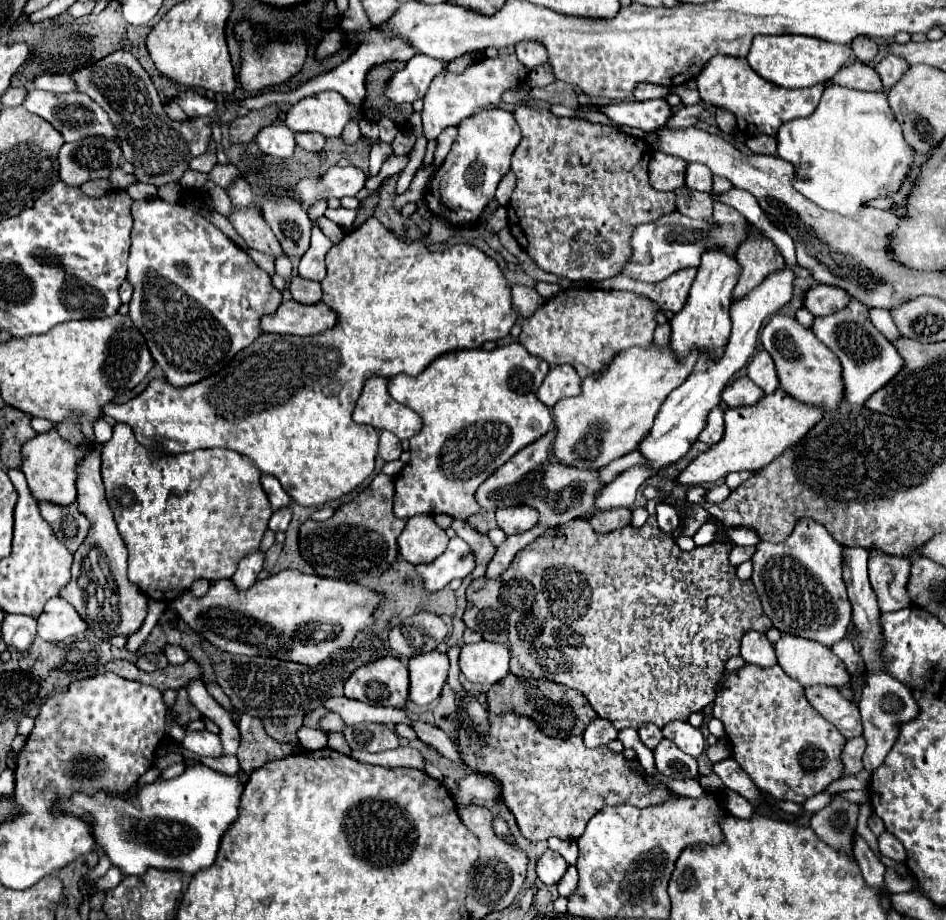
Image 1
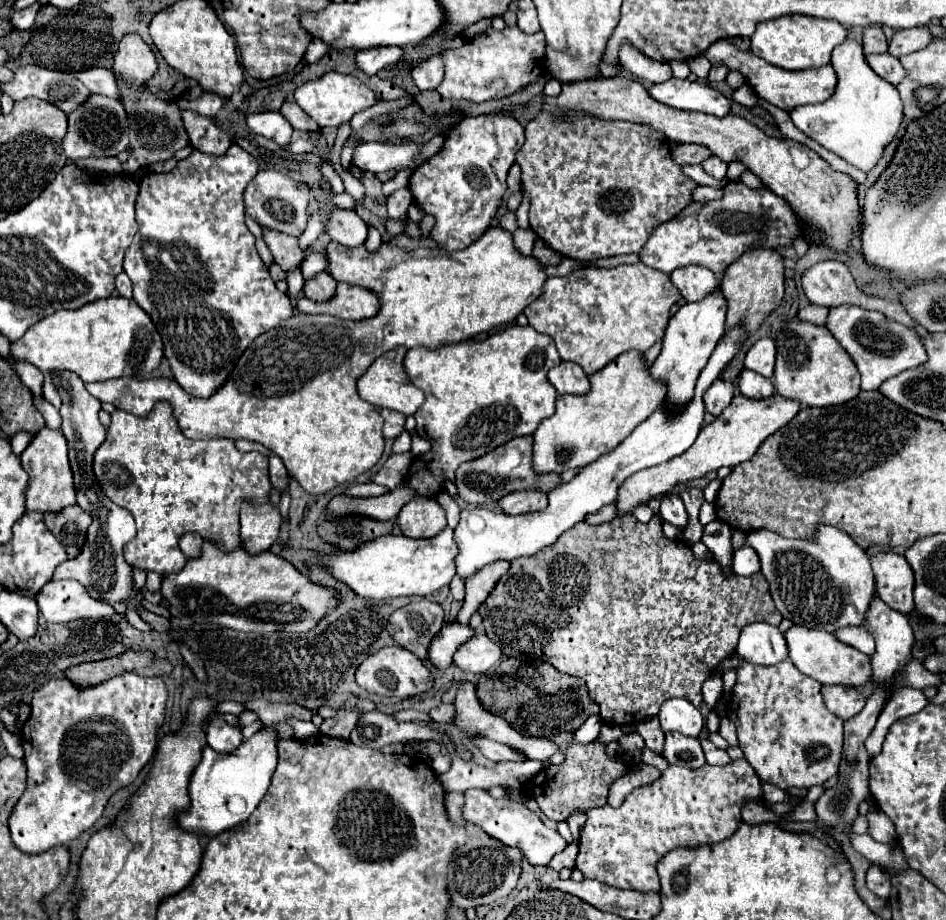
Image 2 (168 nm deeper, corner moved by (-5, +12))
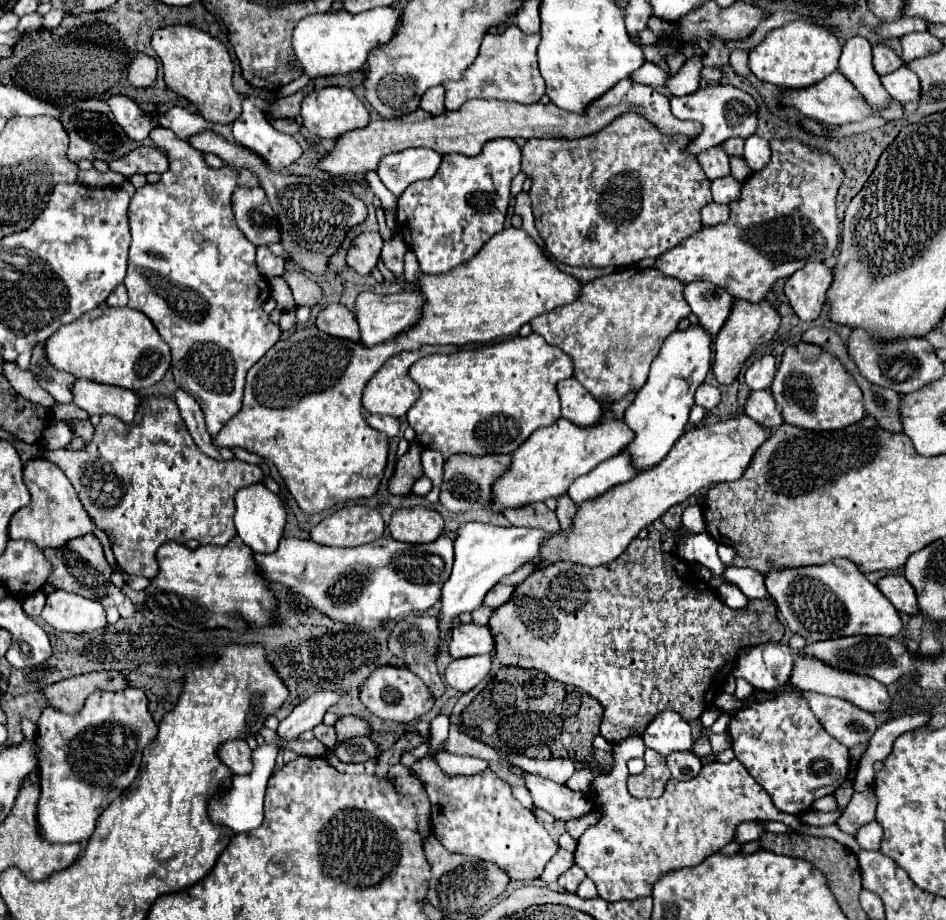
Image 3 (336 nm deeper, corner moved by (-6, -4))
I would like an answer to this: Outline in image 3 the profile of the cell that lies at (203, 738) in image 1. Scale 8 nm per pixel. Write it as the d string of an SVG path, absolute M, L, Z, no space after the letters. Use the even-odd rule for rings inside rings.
M244 740L226 742L224 746L220 746L218 756L234 774L252 772L252 750Z

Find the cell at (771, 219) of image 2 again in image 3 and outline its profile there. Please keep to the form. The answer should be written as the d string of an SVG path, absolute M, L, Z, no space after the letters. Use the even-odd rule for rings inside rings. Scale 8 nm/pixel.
M776 138L776 140L772 140L772 142L770 142L770 150L772 150L770 162L768 162L762 170L752 172L752 176L750 176L750 178L744 182L744 186L742 186L742 196L740 196L740 200L734 200L734 202L730 204L730 210L732 210L732 212L730 212L728 222L718 224L718 226L712 226L712 228L704 226L696 236L690 236L688 240L684 240L684 242L678 244L676 248L668 250L664 256L660 256L660 258L656 260L656 268L660 268L666 276L674 276L674 278L682 280L684 284L694 282L694 280L708 280L708 282L712 282L712 284L716 284L716 286L728 290L728 294L732 294L734 298L750 300L750 302L756 304L756 302L760 302L760 300L764 300L764 298L768 296L768 292L770 292L770 288L772 288L772 284L774 284L776 280L792 276L798 268L806 266L808 262L824 262L824 260L828 260L828 258L836 252L836 248L838 248L838 232L840 232L840 222L838 222L838 216L836 216L836 192L838 192L838 188L840 188L840 184L842 184L842 178L844 178L844 170L842 170L842 166L840 166L838 158L834 158L832 154L828 154L828 152L824 152L824 150L810 148L808 144L802 144L802 142L794 140L794 138L786 138L786 140L778 140L778 138Z

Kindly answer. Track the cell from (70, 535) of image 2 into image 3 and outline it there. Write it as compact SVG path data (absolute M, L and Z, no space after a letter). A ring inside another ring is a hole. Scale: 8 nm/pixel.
M86 534L86 536L80 536L76 540L70 540L64 548L48 548L48 552L44 552L44 556L52 562L52 572L46 580L48 584L62 588L62 590L68 590L68 592L74 592L74 594L80 594L80 596L90 598L90 600L98 600L102 606L116 606L122 618L134 616L136 606L130 602L128 596L122 594L120 588L116 588L110 582L112 568L106 562L102 544L98 542L98 538L94 534Z

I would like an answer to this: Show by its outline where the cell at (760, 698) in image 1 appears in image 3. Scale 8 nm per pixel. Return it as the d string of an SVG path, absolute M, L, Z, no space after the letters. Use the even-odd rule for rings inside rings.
M790 682L780 686L778 692L782 694L776 700L754 702L752 706L738 710L730 718L728 734L736 758L770 794L774 806L788 814L800 814L810 810L814 800L834 794L846 780L850 752L820 728L808 702L800 698L800 692L792 688Z

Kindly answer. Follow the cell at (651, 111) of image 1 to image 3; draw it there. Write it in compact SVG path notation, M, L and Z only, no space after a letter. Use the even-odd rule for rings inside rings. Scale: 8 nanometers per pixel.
M714 84L714 86L706 86L696 90L694 94L682 96L682 98L672 98L670 100L672 106L672 114L680 120L696 120L702 124L702 134L698 136L698 140L692 144L692 154L700 154L706 148L712 146L720 146L722 142L726 142L728 138L748 138L756 132L758 126L758 102L744 90L738 90L734 86L722 86L722 84Z

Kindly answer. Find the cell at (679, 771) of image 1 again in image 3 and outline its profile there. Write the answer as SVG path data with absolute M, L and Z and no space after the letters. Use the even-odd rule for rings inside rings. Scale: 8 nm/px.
M672 752L668 758L668 768L676 780L692 780L700 774L700 758L692 752Z

